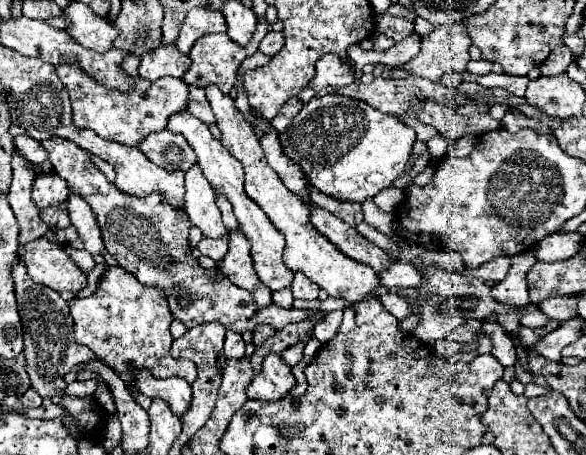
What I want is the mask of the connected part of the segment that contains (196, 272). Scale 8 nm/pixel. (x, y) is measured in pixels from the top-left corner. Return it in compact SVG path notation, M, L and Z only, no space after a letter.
M64 138L44 140L42 146L48 150L48 160L52 162L56 174L68 182L70 192L82 196L92 208L108 254L118 260L118 266L134 274L138 282L160 288L166 294L172 316L184 322L188 328L206 322L220 322L228 330L242 334L246 330L256 330L262 324L282 328L284 324L306 318L314 318L314 322L324 318L324 312L320 314L314 310L284 309L274 303L264 308L254 306L250 294L240 286L234 286L220 268L206 270L192 256L188 244L192 222L186 218L186 212L168 204L166 198L158 192L152 192L146 198L120 192L94 166L86 150Z

